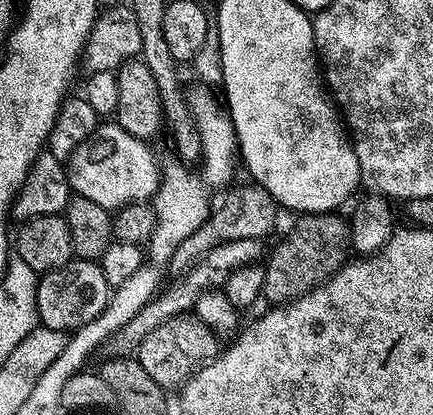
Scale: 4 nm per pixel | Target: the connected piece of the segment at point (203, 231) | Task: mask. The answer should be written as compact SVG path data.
M256 183L248 184L231 190L221 205L214 208L207 220L176 248L175 254L172 255L170 261L170 270L172 272L185 272L196 260L200 260L200 257L206 254L211 247L234 242L236 239L255 238L262 240L265 235L272 231L277 221L277 213L279 214L277 202L260 185Z

